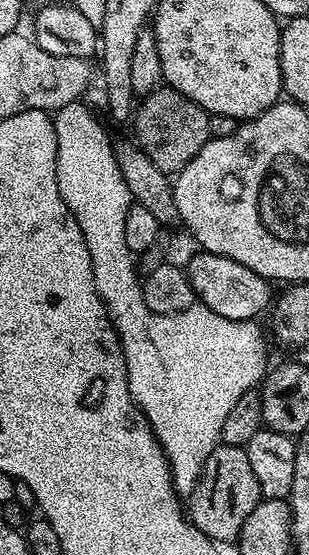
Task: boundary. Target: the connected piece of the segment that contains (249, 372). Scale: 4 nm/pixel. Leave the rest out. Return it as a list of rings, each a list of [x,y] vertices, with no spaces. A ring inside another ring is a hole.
[[[202,303],[190,305],[182,310],[188,316],[188,368],[129,368],[128,389],[132,395],[132,403],[148,420],[156,440],[162,446],[164,457],[168,459],[168,468],[172,471],[172,487],[177,496],[191,497],[194,486],[202,474],[202,466],[206,458],[221,443],[222,426],[226,426],[226,418],[230,409],[242,398],[242,394],[253,391],[263,381],[269,371],[268,344],[264,341],[264,332],[256,320],[235,320],[222,318],[222,314],[214,314]]]

